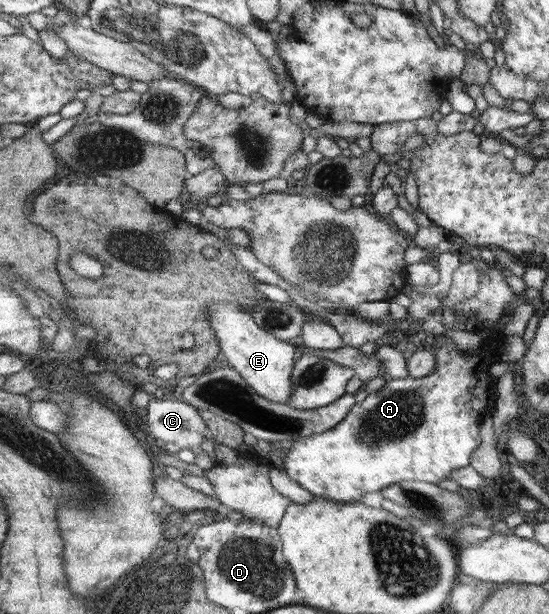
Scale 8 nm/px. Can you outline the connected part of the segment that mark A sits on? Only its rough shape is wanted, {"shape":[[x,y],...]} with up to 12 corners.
{"shape":[[440,336],[283,470],[358,502],[471,466],[503,341]]}

